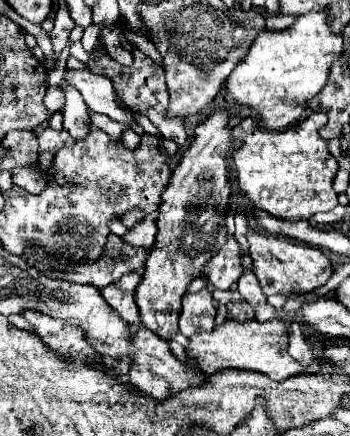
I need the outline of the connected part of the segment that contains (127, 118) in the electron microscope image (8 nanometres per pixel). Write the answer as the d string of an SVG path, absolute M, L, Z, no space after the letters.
M83 69L83 71L67 71L67 79L75 89L81 91L91 111L103 113L127 127L137 125L135 121L137 111L119 101L121 97L117 95L113 81L107 79L105 75L93 75L89 69Z

